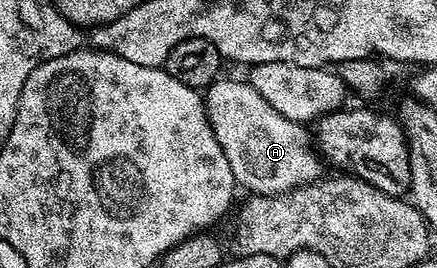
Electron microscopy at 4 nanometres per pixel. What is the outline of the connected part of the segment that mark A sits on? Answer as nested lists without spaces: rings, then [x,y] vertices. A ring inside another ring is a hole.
[[[219,77],[210,83],[204,92],[205,111],[213,123],[213,132],[227,157],[227,165],[231,165],[234,184],[238,188],[246,187],[246,192],[255,195],[282,195],[284,191],[294,191],[302,184],[313,183],[322,178],[323,159],[311,142],[311,135],[300,123],[291,121],[273,109],[248,81],[241,83],[237,79]]]

